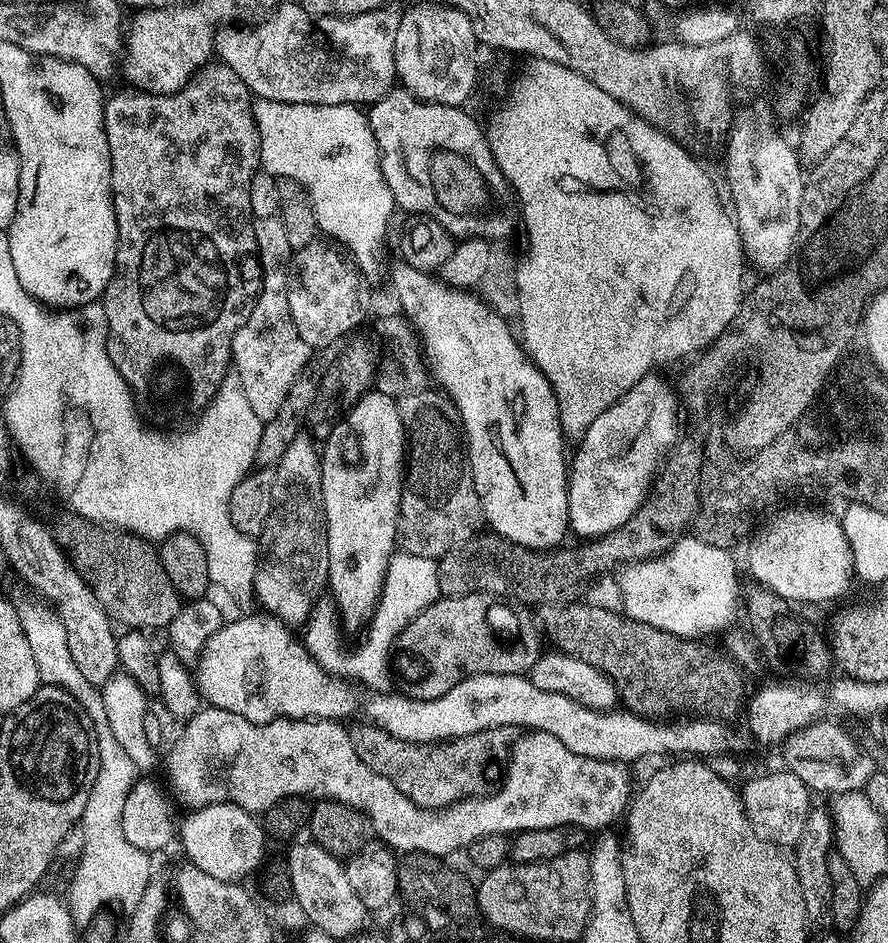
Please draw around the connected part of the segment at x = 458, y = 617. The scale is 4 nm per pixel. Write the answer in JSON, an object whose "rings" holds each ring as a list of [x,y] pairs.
{"rings":[[[471,592],[465,596],[441,596],[422,614],[415,616],[400,631],[390,664],[404,679],[407,695],[415,700],[442,698],[446,690],[454,690],[467,676],[478,674],[524,674],[530,668],[528,636],[516,632],[512,636],[511,603],[493,598],[487,592]]]}

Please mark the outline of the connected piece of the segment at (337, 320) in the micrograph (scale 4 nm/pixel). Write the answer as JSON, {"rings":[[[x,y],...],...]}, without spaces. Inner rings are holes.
{"rings":[[[317,242],[299,248],[289,264],[287,298],[290,314],[298,334],[313,350],[339,343],[339,339],[358,327],[368,314],[370,294],[364,286],[363,276],[341,253],[331,254],[331,247],[331,243]]]}

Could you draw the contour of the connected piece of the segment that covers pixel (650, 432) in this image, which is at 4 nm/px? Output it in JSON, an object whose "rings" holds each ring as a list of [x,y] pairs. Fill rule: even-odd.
{"rings":[[[659,375],[643,376],[629,392],[624,392],[619,400],[602,410],[602,414],[598,414],[584,435],[579,437],[580,449],[573,456],[571,453],[568,469],[568,527],[573,533],[584,536],[580,538],[605,536],[608,532],[618,530],[618,526],[622,526],[640,509],[640,505],[649,499],[654,477],[662,461],[678,439],[677,399],[656,376]]]}

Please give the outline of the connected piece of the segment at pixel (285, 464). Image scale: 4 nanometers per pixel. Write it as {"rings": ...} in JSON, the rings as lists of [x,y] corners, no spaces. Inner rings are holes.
{"rings":[[[304,434],[294,438],[282,458],[275,463],[272,477],[274,486],[270,518],[266,518],[264,532],[258,537],[255,599],[264,607],[261,609],[265,613],[278,616],[285,622],[300,619],[303,621],[311,613],[314,603],[321,595],[320,590],[324,590],[328,582],[328,543],[320,482],[320,452],[317,445]]]}

